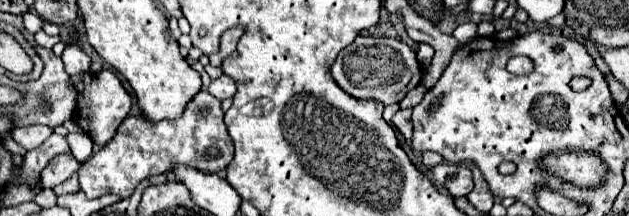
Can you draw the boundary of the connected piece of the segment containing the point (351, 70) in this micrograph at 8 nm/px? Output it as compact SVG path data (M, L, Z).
M358 36L348 48L344 48L334 66L332 66L334 82L354 98L374 98L386 106L398 104L412 88L420 84L422 70L416 60L416 52L396 40L396 38L372 38Z

